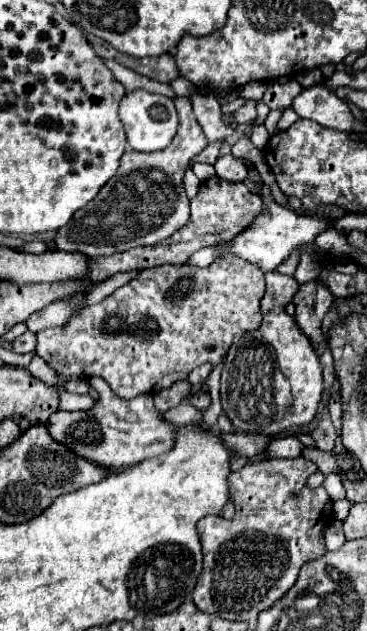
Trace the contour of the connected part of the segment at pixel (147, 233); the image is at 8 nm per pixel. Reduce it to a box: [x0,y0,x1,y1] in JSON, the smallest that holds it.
[56,96,208,256]

